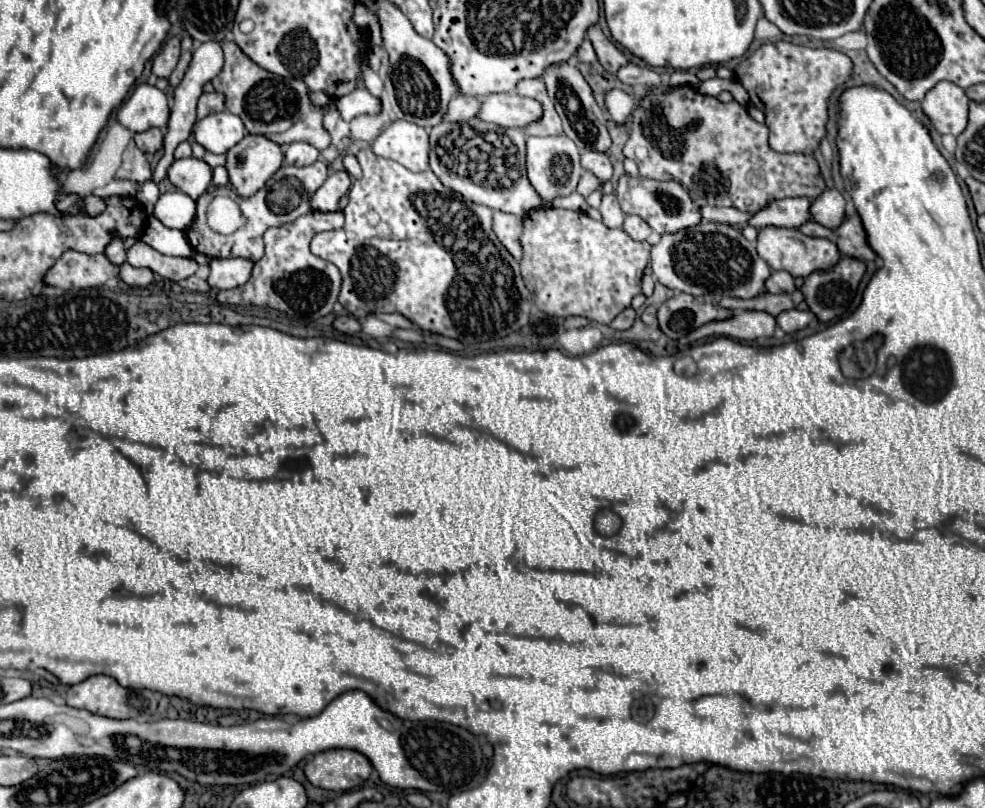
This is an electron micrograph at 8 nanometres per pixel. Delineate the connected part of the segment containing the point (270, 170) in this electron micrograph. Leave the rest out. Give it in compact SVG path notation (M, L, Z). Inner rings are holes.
M246 135L226 153L226 171L232 189L240 197L254 195L280 169L284 153L280 145L262 135Z

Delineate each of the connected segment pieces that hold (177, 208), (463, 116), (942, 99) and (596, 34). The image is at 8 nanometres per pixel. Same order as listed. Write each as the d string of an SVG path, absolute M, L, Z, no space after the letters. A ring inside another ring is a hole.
M182 191L164 193L160 195L154 215L168 227L186 231L192 225L192 219L196 219L196 203L192 197L184 195Z
M452 97L452 103L448 103L448 111L444 113L444 121L454 121L454 123L466 123L468 119L476 117L480 109L480 99L478 97Z
M940 81L922 99L922 109L938 133L960 135L968 123L968 97L952 81Z
M598 25L588 27L586 37L590 39L590 43L592 43L592 47L594 47L596 55L598 55L598 61L600 61L600 65L602 65L606 71L616 73L622 65L628 63L628 59L624 57L624 53L622 53L610 39L606 39L606 35L600 31Z

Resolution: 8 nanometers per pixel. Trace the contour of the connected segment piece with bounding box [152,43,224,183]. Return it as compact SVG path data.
M202 43L198 49L192 51L192 61L190 61L190 67L182 79L182 83L176 87L174 91L174 101L172 101L172 111L170 111L170 121L168 121L168 129L166 129L166 135L164 135L164 155L162 159L158 161L156 169L152 171L152 181L154 183L160 183L164 177L166 177L166 171L168 167L172 165L174 157L174 149L178 143L186 141L196 125L196 103L198 103L198 97L202 95L202 87L204 83L212 81L220 71L222 71L222 65L224 65L224 55L222 55L222 47L220 43Z

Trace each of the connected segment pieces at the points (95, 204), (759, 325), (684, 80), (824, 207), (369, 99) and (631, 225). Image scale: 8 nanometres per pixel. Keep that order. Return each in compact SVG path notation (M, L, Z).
M94 195L84 197L84 207L86 207L88 215L98 215L100 211L104 211L104 199L94 197Z
M762 311L736 313L726 321L712 321L686 335L686 343L696 343L706 337L728 337L736 341L754 341L758 337L772 337L776 319Z
M675 71L671 74L669 80L670 87L676 87L678 85L696 86L698 83L699 79L696 74L690 71Z
M826 189L810 207L814 221L818 221L824 227L838 229L840 223L844 221L846 215L846 201L840 191L836 189Z
M356 87L356 91L350 91L348 95L336 99L336 109L340 111L344 121L352 121L360 113L378 115L382 111L380 101L364 87Z
M628 215L628 217L624 219L622 229L624 229L634 241L646 241L646 239L652 235L652 229L648 227L648 223L642 221L642 219L636 217L636 215Z

